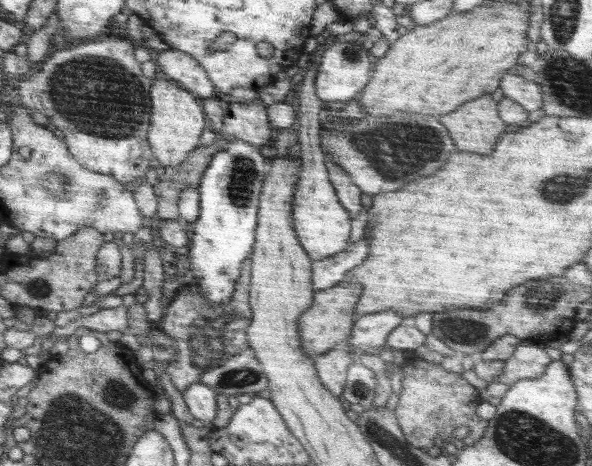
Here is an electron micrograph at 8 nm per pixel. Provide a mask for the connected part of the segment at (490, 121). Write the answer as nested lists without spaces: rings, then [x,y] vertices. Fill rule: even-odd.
[[[492,93],[486,94],[462,104],[448,115],[440,115],[457,151],[491,154],[495,150],[494,142],[498,142],[498,138],[506,132],[506,124],[500,120],[492,96]],[[466,140],[474,144],[464,144]]]

